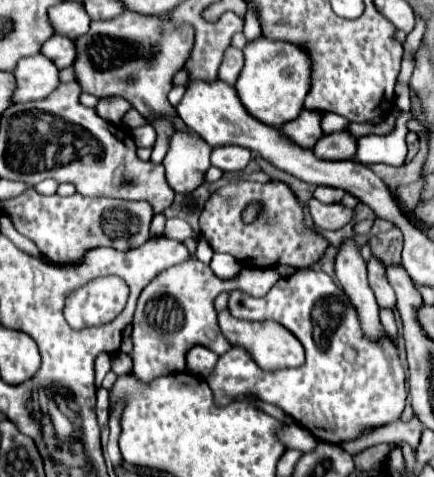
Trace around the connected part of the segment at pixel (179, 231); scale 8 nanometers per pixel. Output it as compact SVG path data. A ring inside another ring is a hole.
M170 218L170 220L166 220L164 236L172 238L172 240L180 240L180 242L184 242L186 238L192 238L192 236L194 236L194 232L192 232L192 228L190 228L190 224L188 224L186 220Z

